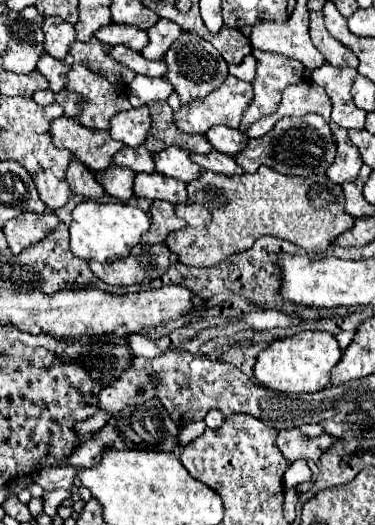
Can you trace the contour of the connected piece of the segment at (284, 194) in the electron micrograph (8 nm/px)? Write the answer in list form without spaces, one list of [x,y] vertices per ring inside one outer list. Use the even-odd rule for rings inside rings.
[[[260,166],[254,174],[236,176],[204,170],[200,178],[188,184],[188,200],[176,204],[176,216],[184,218],[188,226],[168,234],[166,246],[182,264],[196,268],[218,266],[228,256],[252,248],[264,234],[288,240],[302,246],[308,254],[320,256],[354,222],[344,212],[342,188],[326,176],[286,176],[268,166]]]

